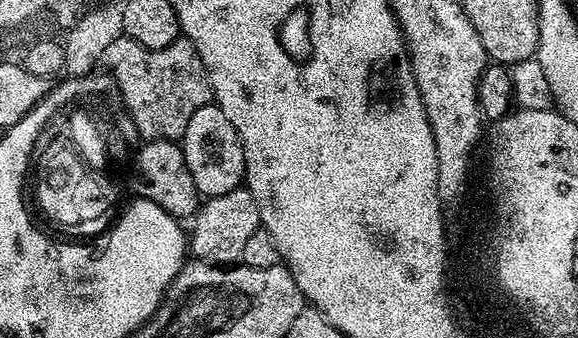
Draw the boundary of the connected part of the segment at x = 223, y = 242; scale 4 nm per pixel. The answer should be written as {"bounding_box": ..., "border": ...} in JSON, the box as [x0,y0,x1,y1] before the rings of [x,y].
{"bounding_box":[187,186,261,266],"border":[[[244,186],[231,190],[227,194],[208,197],[198,207],[191,223],[193,223],[193,232],[191,228],[191,235],[187,240],[188,251],[205,264],[219,264],[222,266],[236,265],[243,254],[243,245],[251,238],[251,234],[255,234],[255,230],[261,227],[259,206],[255,206],[255,198],[249,193],[249,189]]]}

